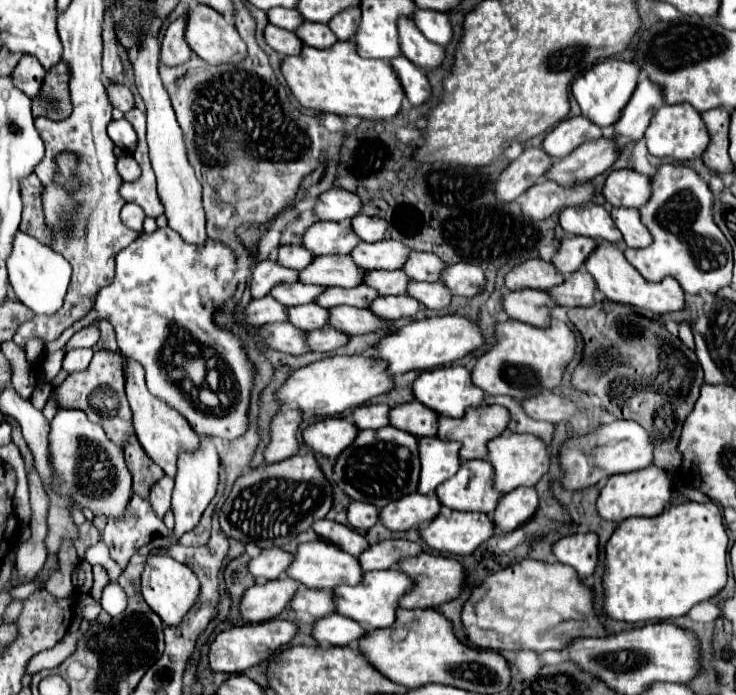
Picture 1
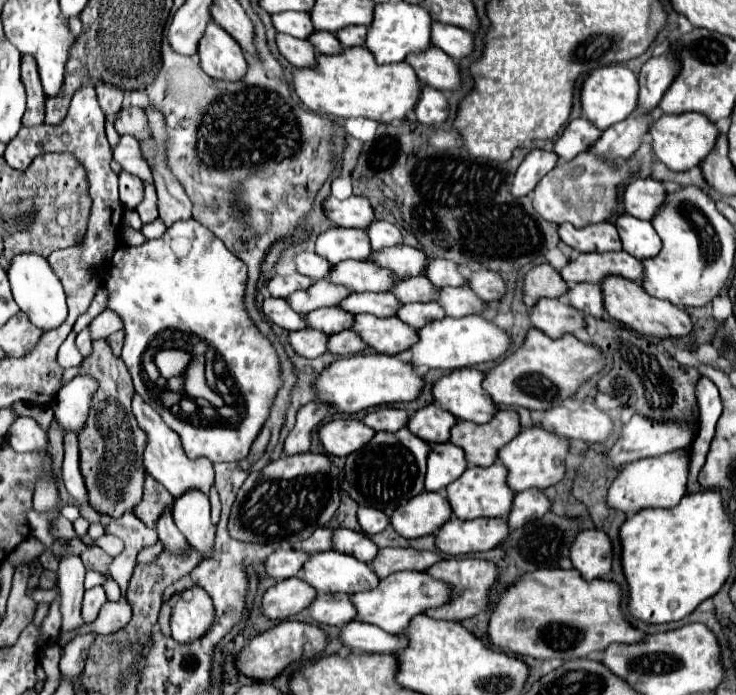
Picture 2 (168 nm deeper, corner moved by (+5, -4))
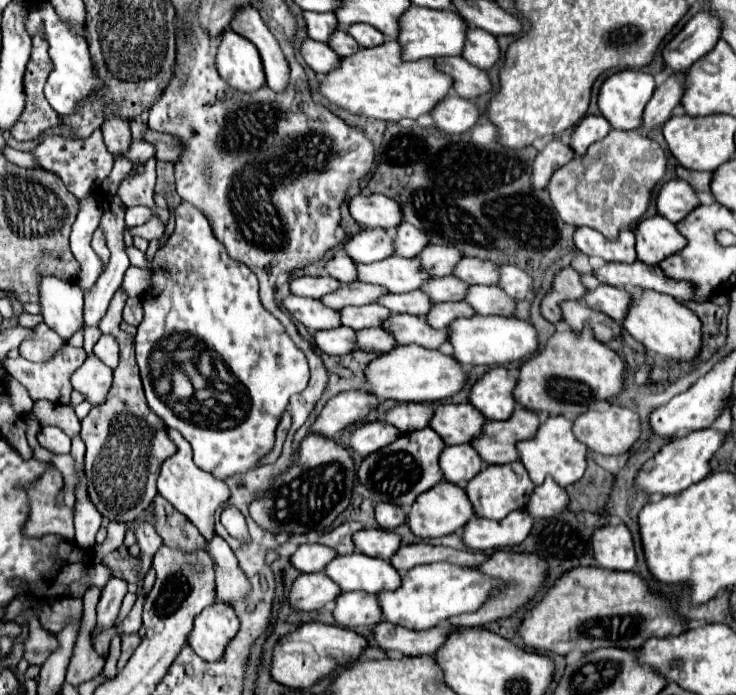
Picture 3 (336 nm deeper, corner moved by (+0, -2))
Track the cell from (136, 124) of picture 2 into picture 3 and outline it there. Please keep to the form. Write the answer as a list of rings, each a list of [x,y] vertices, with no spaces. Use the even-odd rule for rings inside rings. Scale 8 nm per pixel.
[[[148,130],[146,140],[156,146],[156,158],[162,162],[176,164],[176,160],[180,160],[180,152],[184,152],[184,144],[180,144],[180,140],[176,140],[176,136]]]

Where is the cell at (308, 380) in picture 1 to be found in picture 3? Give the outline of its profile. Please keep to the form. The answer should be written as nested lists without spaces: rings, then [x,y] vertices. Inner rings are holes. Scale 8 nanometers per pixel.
[[[398,346],[396,350],[370,362],[366,368],[366,390],[380,400],[438,402],[458,394],[466,382],[468,372],[458,360],[442,354],[440,350],[428,350],[420,346]]]

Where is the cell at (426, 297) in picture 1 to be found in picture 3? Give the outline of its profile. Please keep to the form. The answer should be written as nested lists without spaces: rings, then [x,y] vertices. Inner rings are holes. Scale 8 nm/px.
[[[470,286],[464,298],[478,314],[514,316],[516,300],[502,292],[500,286]]]

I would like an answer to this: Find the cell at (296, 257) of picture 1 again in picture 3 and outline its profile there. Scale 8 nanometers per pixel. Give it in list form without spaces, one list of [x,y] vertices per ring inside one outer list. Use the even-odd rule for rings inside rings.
[[[340,252],[338,256],[334,256],[332,260],[326,262],[326,274],[330,274],[332,278],[336,278],[336,280],[340,280],[344,284],[358,280],[356,262],[344,252]]]

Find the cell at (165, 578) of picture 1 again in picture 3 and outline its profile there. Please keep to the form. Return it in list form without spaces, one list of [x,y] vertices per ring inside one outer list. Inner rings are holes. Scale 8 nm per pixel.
[[[216,602],[204,608],[200,616],[196,616],[188,644],[206,662],[216,662],[220,660],[220,656],[224,656],[224,648],[236,636],[238,628],[240,622],[238,616],[234,614],[234,608]]]

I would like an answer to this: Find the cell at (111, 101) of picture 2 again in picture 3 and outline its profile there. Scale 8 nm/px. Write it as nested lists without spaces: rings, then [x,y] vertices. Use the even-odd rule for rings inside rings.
[[[108,116],[108,120],[102,126],[102,138],[110,154],[126,154],[130,148],[130,124],[124,118]]]

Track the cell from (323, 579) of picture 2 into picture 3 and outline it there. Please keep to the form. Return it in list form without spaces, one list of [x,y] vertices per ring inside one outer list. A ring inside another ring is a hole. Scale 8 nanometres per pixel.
[[[346,554],[336,556],[324,570],[342,592],[362,590],[378,594],[382,590],[396,590],[402,584],[402,576],[392,568],[388,560],[364,556],[364,554]]]

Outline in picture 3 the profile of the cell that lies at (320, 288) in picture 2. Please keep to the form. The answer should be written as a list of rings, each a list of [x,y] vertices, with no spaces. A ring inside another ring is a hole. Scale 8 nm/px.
[[[350,282],[344,284],[340,290],[328,294],[322,298],[322,302],[334,310],[346,308],[346,306],[364,306],[364,304],[374,304],[378,302],[380,296],[388,294],[386,288],[374,286],[374,284],[366,284],[366,282]]]

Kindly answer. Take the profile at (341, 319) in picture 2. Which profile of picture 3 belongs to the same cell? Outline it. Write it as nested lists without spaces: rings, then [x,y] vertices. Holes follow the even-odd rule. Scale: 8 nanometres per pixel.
[[[368,304],[368,306],[346,306],[340,310],[340,314],[342,314],[342,326],[360,330],[380,326],[392,312],[388,312],[388,308],[380,304]]]

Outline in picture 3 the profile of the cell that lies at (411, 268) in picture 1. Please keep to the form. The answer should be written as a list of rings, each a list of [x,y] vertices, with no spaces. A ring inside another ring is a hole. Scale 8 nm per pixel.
[[[462,258],[454,270],[454,276],[464,280],[466,284],[498,284],[500,266],[490,264],[488,260]]]

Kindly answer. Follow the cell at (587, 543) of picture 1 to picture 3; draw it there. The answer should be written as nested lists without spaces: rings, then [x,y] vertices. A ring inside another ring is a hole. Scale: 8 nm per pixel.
[[[608,524],[598,528],[592,538],[594,558],[600,568],[608,570],[632,570],[636,566],[634,540],[626,524]]]

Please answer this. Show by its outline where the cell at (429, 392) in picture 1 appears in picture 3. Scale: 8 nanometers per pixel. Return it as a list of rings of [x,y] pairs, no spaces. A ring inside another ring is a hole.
[[[492,368],[472,386],[470,404],[476,406],[486,420],[508,420],[516,406],[514,388],[516,378],[512,378],[506,368]]]

